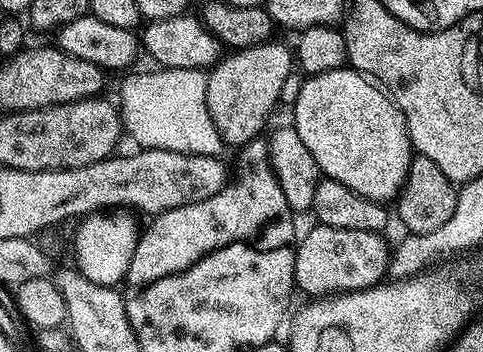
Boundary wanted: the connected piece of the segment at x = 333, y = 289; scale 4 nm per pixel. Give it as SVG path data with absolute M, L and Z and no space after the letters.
M318 223L312 226L297 241L295 284L298 292L308 293L311 299L328 299L342 293L357 293L372 288L388 276L391 249L383 233L349 231Z

